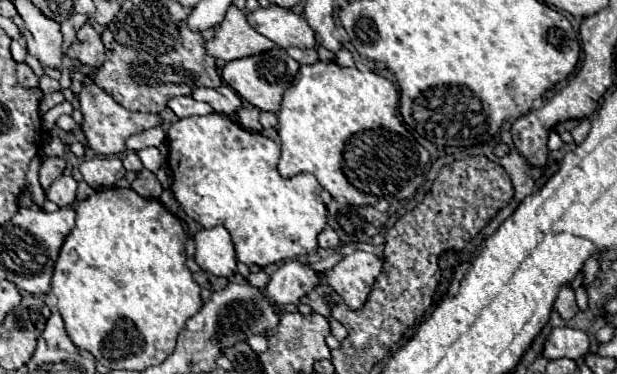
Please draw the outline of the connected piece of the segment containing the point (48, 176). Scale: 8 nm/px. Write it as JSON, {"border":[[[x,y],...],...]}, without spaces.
{"border":[[[61,158],[43,160],[41,170],[39,170],[39,182],[41,182],[43,192],[53,184],[53,180],[57,180],[63,174],[63,170],[65,170],[65,160],[61,160]]]}

